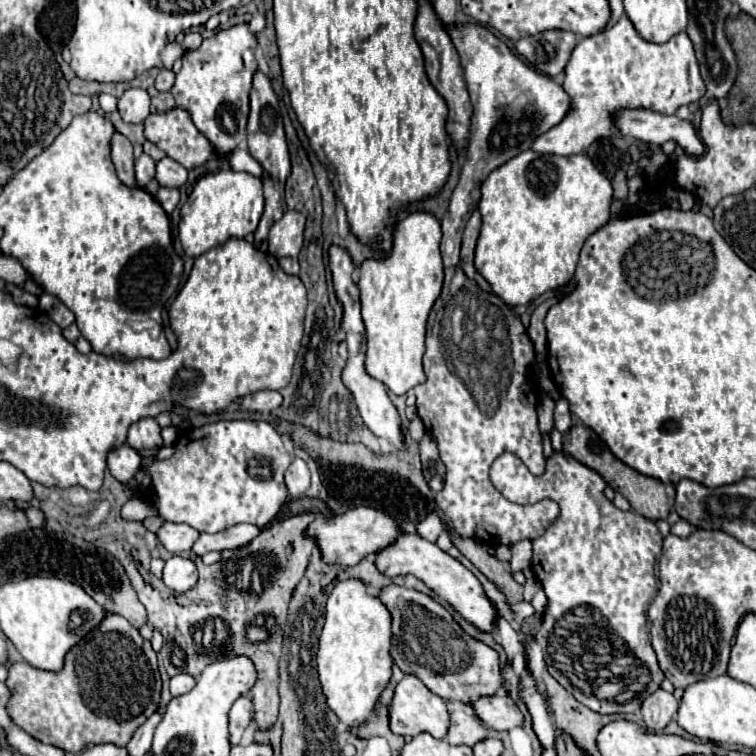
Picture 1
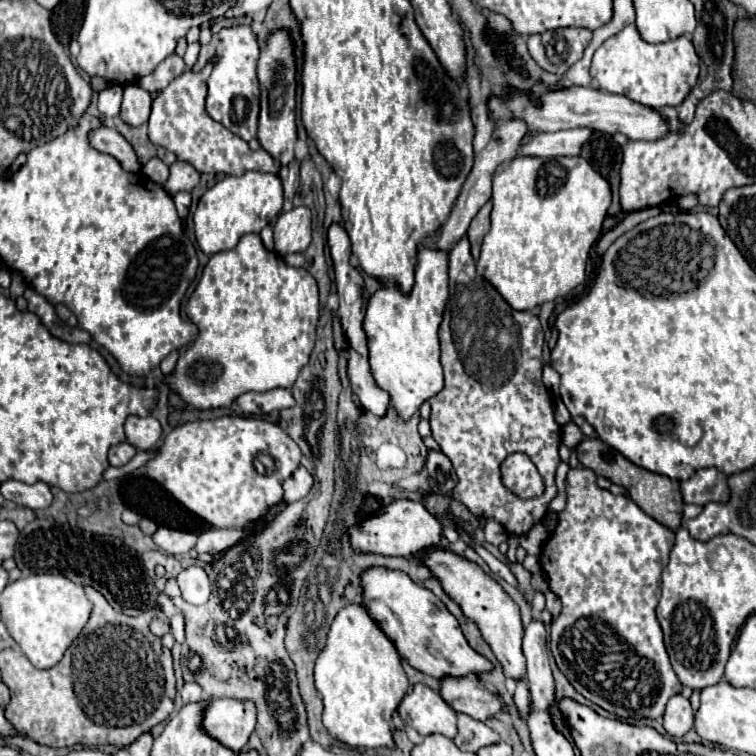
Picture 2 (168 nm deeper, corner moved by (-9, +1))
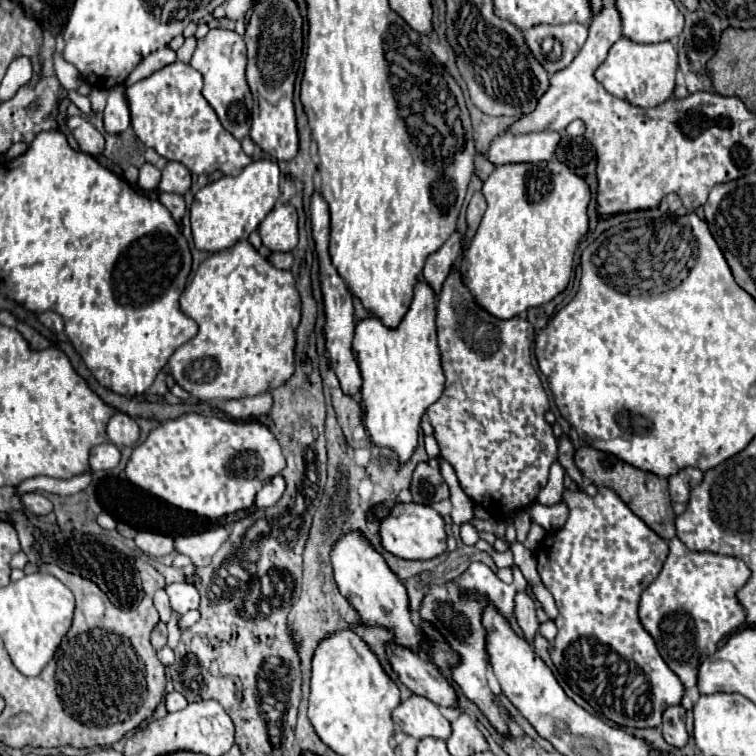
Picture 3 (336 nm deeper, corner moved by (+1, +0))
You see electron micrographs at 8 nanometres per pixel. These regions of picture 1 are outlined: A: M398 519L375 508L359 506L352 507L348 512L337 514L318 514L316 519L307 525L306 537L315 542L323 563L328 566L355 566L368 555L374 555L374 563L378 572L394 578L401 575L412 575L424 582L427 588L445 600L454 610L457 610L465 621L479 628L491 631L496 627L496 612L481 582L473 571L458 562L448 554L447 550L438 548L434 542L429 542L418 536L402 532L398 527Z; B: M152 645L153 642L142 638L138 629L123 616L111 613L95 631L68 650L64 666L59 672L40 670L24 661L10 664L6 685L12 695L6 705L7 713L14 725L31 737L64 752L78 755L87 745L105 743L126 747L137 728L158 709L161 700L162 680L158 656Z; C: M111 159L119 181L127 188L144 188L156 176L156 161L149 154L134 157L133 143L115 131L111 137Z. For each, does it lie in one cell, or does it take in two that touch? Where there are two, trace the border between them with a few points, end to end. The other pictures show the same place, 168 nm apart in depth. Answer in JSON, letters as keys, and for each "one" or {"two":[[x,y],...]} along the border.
{"A":{"two":[[402,533],[384,548],[380,548],[373,554]]},"B":"one","C":{"two":[[135,158],[133,160],[133,171],[137,186]]}}

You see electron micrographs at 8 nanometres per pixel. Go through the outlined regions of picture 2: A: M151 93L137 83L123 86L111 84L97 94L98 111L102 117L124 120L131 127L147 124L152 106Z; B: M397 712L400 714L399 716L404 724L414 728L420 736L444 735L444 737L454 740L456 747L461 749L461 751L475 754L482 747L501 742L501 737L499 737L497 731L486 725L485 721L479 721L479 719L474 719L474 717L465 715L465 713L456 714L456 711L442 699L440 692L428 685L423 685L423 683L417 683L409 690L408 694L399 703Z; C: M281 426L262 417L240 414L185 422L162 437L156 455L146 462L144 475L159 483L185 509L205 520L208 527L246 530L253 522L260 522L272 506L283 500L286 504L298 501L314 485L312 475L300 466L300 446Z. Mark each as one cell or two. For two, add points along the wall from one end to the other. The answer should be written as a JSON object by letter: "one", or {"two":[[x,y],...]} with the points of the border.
{"A":{"two":[[123,86],[121,102],[118,118]]},"B":{"two":[[457,714],[456,734],[453,739]]},"C":{"two":[[299,466],[281,484],[283,499]]}}

